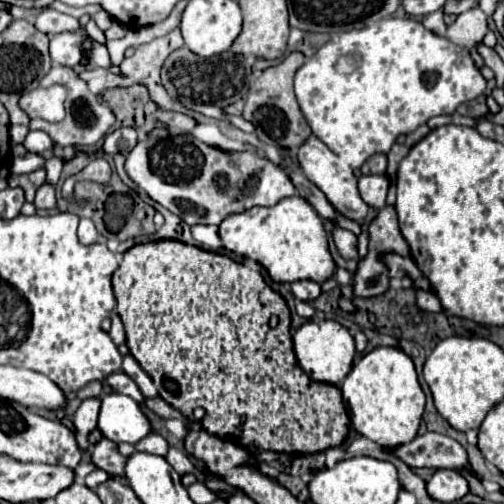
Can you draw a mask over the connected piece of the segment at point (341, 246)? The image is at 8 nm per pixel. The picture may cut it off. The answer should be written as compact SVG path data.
M335 229L333 231L333 239L335 239L335 245L341 253L343 259L357 259L357 235L347 231L347 229Z

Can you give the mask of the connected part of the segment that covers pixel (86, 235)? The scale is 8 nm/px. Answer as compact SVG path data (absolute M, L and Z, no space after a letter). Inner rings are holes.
M81 219L77 235L79 235L79 241L81 241L83 245L95 243L95 241L97 241L97 229L95 229L93 221L91 221L91 219Z

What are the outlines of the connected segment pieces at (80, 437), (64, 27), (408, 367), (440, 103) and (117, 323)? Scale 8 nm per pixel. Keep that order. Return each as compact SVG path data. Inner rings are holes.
M85 399L79 409L75 411L75 419L73 419L73 425L75 425L75 437L77 437L77 443L79 443L79 449L87 451L89 449L89 433L97 427L97 413L99 413L99 399Z
M45 9L35 17L35 27L45 35L57 35L63 31L79 31L79 21L55 9Z
M375 347L345 377L343 401L355 431L381 447L397 447L409 443L421 423L425 409L425 393L417 381L417 373L409 355L393 347Z
M381 19L365 29L341 33L339 41L327 41L295 75L295 95L313 135L353 169L375 153L389 153L399 135L415 131L437 115L453 115L459 105L485 93L487 81L475 67L467 49L439 37L413 19Z
M119 315L111 317L111 329L109 329L109 337L113 339L113 343L119 347L121 343L125 343L125 331L123 331L123 323L119 319Z

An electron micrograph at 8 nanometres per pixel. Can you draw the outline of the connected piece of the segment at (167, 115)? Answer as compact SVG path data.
M159 109L159 111L157 111L157 119L167 125L171 137L181 136L196 126L195 119L180 112Z

